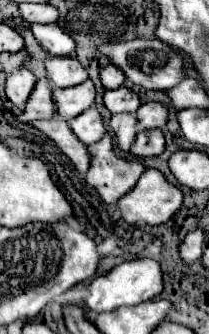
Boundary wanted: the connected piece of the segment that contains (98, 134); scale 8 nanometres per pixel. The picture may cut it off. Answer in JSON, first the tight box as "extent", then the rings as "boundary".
{"extent":[69,107,107,145],"boundary":[[[95,107],[83,111],[83,113],[77,115],[77,117],[73,117],[73,119],[69,121],[69,127],[71,127],[73,133],[75,133],[83,143],[87,143],[87,145],[99,141],[99,139],[107,133],[107,127],[105,127],[105,123],[103,123],[103,117],[101,117],[101,113],[99,113]]]}

